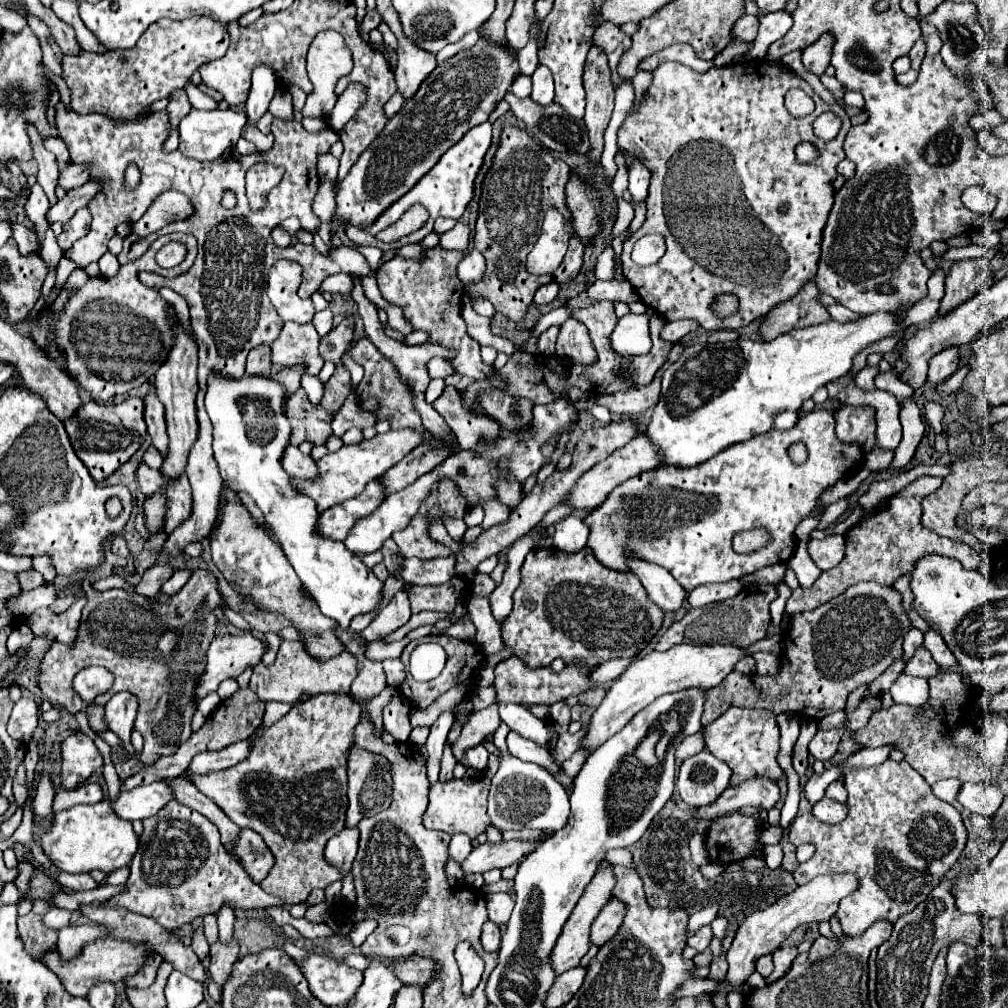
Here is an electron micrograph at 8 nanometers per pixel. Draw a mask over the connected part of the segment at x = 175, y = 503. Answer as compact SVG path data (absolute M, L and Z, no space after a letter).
M180 475L178 479L166 479L168 485L168 501L166 501L166 521L164 531L170 535L180 521L184 521L192 509L192 491L188 485L188 477Z

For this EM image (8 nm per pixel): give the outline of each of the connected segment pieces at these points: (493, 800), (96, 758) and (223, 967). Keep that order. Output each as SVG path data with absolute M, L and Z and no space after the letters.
M482 741L482 745L492 755L500 759L500 767L492 777L490 795L488 795L488 817L498 829L544 829L544 831L560 831L570 817L570 803L566 789L540 765L520 761L496 745Z
M74 733L62 741L62 785L76 789L102 767L102 753L84 733Z
M232 937L228 943L222 943L220 939L210 945L210 977L220 987L228 979L228 973L232 971L232 963L238 959L238 939Z

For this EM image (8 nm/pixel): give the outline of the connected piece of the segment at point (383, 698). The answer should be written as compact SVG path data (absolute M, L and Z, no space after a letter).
M392 687L384 689L380 695L376 695L370 703L368 703L368 721L374 725L374 735L380 737L382 735L382 707L386 705L386 701L390 701L390 691Z

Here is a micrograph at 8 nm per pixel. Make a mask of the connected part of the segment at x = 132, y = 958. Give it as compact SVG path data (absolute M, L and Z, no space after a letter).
M100 939L100 941L90 941L82 947L80 955L74 957L72 961L64 961L58 953L58 949L50 949L44 957L42 963L54 971L60 981L64 983L64 987L68 989L68 993L76 995L76 997L86 997L88 989L92 987L92 983L96 981L120 981L126 979L128 975L136 975L138 969L142 967L142 963L146 961L146 955L152 953L148 951L144 945L132 945L132 943L124 943L124 941L116 941L116 939Z

